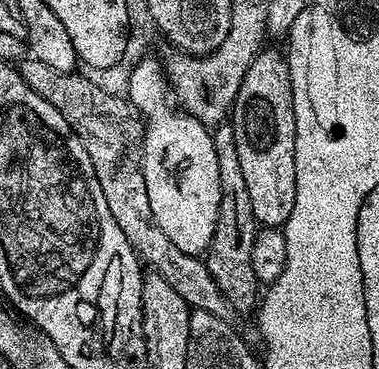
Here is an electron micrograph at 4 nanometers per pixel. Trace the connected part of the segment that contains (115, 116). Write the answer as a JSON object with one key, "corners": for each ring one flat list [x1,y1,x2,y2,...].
{"corners":[[26,57,17,66,19,75,41,96,41,100,49,100,61,116,73,128,75,135,81,140,85,152,89,152,89,160,93,164,93,172,97,176,97,184,101,184,101,192,105,192,105,204,109,204,109,212,113,212,113,220,117,220,117,228,125,232,129,244,144,263,147,262,154,273,169,280,175,292,180,293,192,309,203,310,218,319,230,319,233,311,225,296,221,295,216,281,209,272,206,261,202,257,186,254,157,228,157,220,153,220,153,211,149,208,149,192,145,188,145,172,143,171,143,131,145,123,138,110,126,97,118,98,107,90,102,90,95,82,82,78,79,72,66,74,57,72,57,68,49,68,49,64,41,64,36,58]]}

